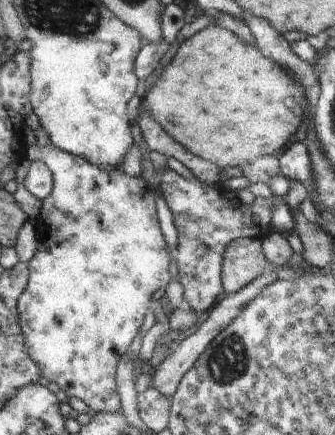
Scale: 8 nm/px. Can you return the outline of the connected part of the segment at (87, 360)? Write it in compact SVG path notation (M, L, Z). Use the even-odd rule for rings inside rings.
M34 144L28 146L27 159L32 162L43 161L51 173L54 175L54 191L51 195L43 200L43 207L38 214L38 225L36 225L38 247L34 257L27 263L30 270L30 279L27 281L27 288L24 289L22 298L18 301L19 325L22 327L24 338L26 339L27 351L35 362L38 362L43 371L43 376L58 385L60 393L63 392L66 398L76 397L80 401L84 401L90 409L98 412L116 413L121 411L121 401L114 381L116 375L116 365L120 361L120 355L130 347L130 341L136 337L142 319L146 315L148 303L152 299L154 293L162 293L170 283L170 275L166 273L168 267L168 249L166 249L166 241L160 233L158 227L158 219L156 219L156 205L154 205L154 192L150 189L150 185L140 176L132 177L120 171L108 171L100 169L97 165L92 165L85 157L76 157L76 154L68 153L61 150L59 146L54 144L46 145L46 147L38 147Z

